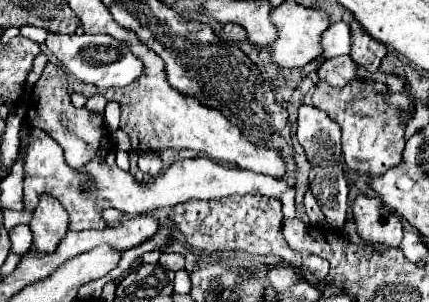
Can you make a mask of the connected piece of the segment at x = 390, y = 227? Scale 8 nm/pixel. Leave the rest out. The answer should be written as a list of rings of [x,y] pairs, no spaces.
[[[360,195],[354,201],[354,221],[358,235],[366,243],[398,247],[402,241],[402,223],[378,197]]]

